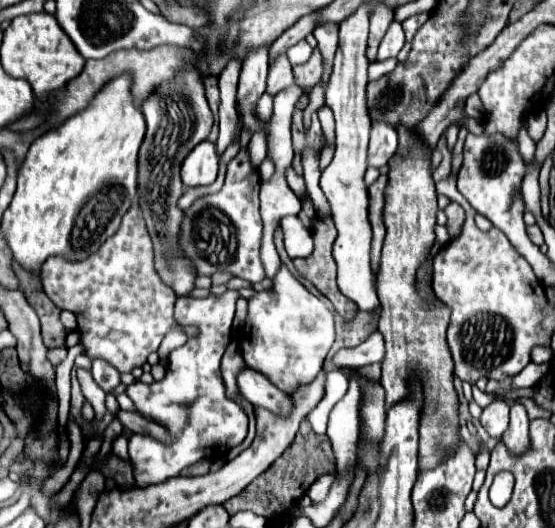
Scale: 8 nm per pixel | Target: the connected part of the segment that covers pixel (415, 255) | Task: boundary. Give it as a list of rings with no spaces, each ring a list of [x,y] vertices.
[[[396,126],[398,148],[388,162],[388,184],[384,204],[386,236],[382,244],[380,264],[376,272],[376,290],[380,300],[378,330],[386,340],[386,358],[382,362],[382,388],[386,390],[386,408],[402,402],[410,394],[410,380],[414,378],[424,394],[420,418],[420,448],[418,470],[432,470],[440,462],[440,446],[452,446],[460,438],[458,396],[452,384],[454,364],[446,344],[446,326],[450,310],[444,302],[424,302],[416,294],[416,270],[428,258],[428,246],[436,242],[436,188],[432,180],[432,152],[426,148],[416,128]]]

